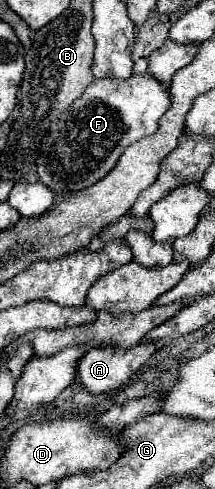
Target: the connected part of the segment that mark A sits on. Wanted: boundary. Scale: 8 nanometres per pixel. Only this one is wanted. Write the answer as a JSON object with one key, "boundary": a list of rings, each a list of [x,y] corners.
{"boundary":[[[136,344],[128,350],[110,350],[110,348],[90,348],[76,364],[76,380],[84,386],[90,394],[104,394],[112,390],[120,390],[128,384],[132,374],[150,358],[150,354],[156,350],[154,344]]]}

